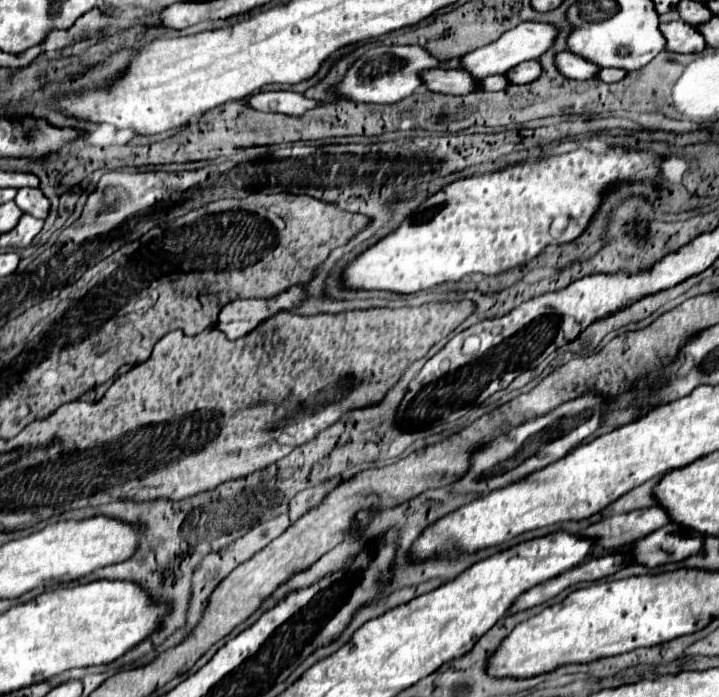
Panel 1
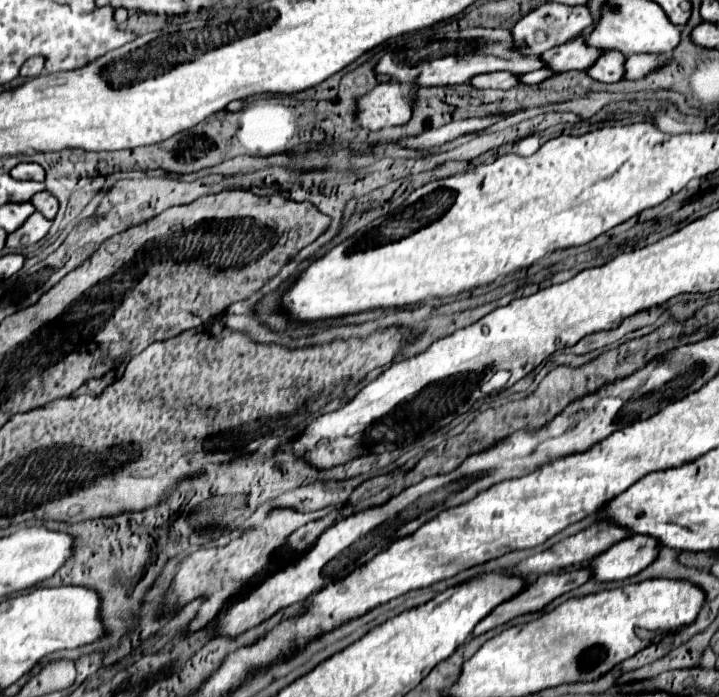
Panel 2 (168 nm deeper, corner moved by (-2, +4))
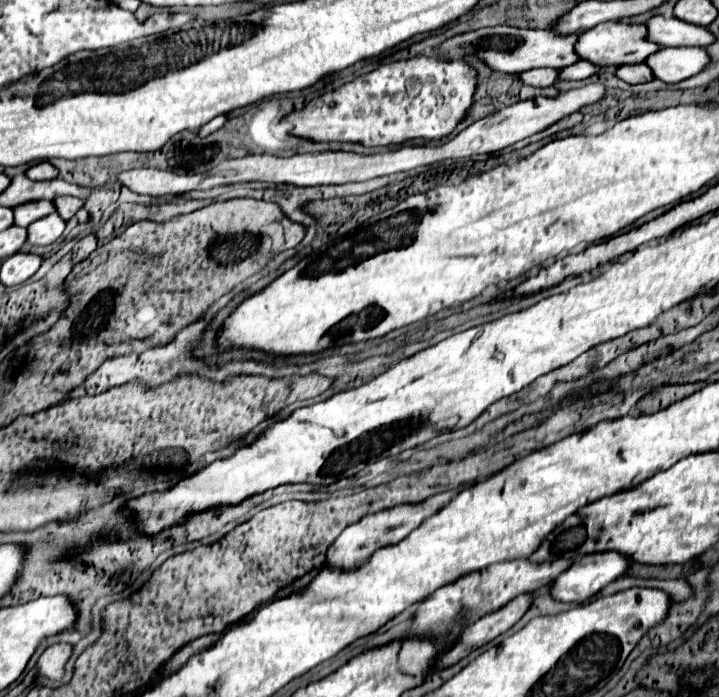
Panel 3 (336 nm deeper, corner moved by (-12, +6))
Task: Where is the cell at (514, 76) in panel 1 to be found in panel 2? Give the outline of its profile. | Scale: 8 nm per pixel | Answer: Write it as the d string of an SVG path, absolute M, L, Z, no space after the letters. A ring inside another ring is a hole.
M576 36L570 42L564 42L562 46L556 46L554 50L548 50L546 54L542 54L542 60L554 72L588 70L602 54L604 50L588 46L584 36Z

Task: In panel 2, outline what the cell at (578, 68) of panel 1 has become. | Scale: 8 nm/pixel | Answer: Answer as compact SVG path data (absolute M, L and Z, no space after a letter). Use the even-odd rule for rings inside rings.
M608 52L602 58L598 58L598 62L588 70L588 76L592 76L598 82L618 82L624 78L624 62L626 56L622 52Z

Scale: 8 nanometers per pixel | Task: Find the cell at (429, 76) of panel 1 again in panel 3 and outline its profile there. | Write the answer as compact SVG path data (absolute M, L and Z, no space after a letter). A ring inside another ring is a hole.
M554 68L526 70L526 72L518 74L518 78L520 78L522 84L526 84L526 86L540 86L540 88L546 88L546 86L554 84L556 76L558 76L558 70L554 70Z

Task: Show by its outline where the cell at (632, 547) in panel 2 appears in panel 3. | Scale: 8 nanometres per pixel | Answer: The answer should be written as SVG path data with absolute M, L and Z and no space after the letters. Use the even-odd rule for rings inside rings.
M614 550L578 556L574 564L554 580L550 594L558 602L582 604L604 586L622 578L628 572L630 562L628 556Z

